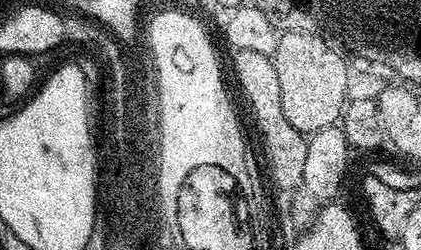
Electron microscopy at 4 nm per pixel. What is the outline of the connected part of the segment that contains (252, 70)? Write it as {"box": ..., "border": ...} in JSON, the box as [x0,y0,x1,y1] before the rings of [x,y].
{"box":[230,51,307,191],"border":[[[234,51],[230,55],[231,66],[235,69],[235,78],[239,81],[239,90],[245,101],[251,105],[251,114],[255,117],[255,126],[259,129],[259,138],[263,141],[263,154],[267,157],[267,170],[271,173],[271,182],[279,190],[295,191],[302,182],[307,138],[289,120],[281,109],[281,84],[277,84],[277,68],[268,55],[261,52]]]}

